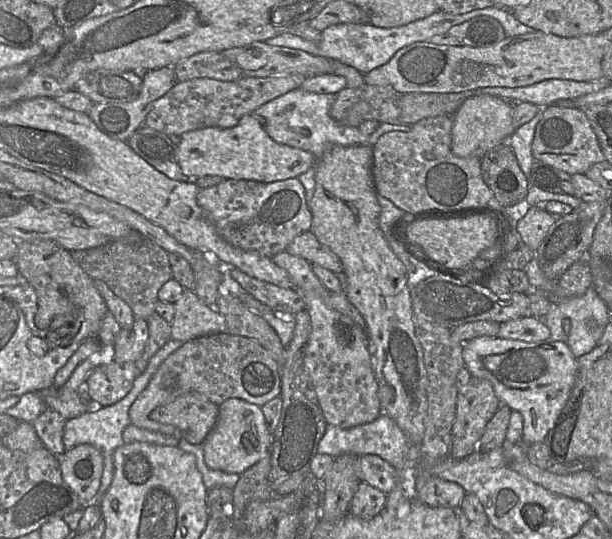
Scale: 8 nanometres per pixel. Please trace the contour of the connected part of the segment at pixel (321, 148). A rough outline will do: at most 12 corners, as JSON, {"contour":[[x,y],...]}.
{"contour":[[293,89],[254,115],[277,143],[319,161],[335,145],[369,144],[412,125],[367,138],[330,116],[336,94]]}

